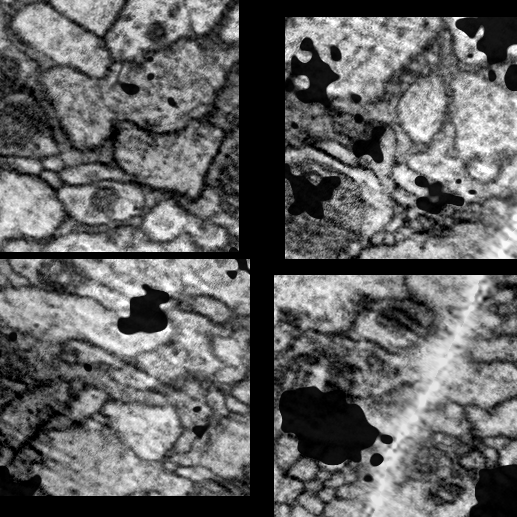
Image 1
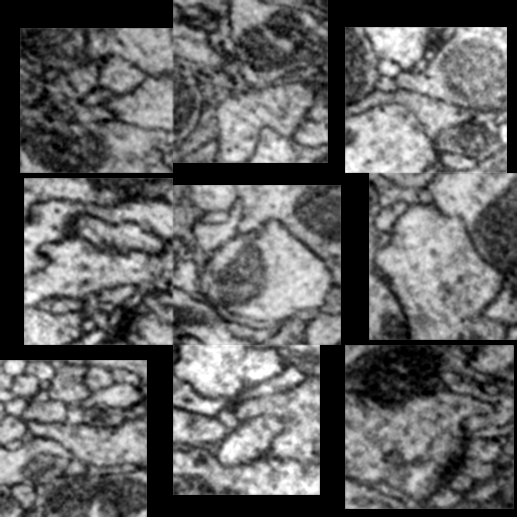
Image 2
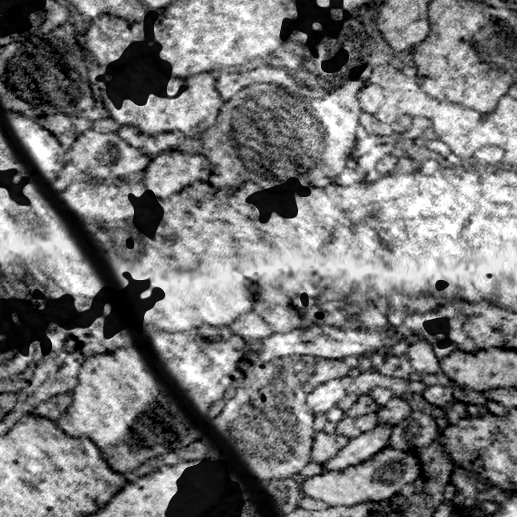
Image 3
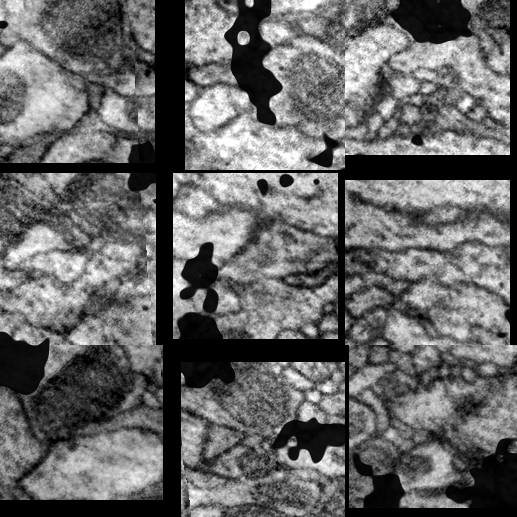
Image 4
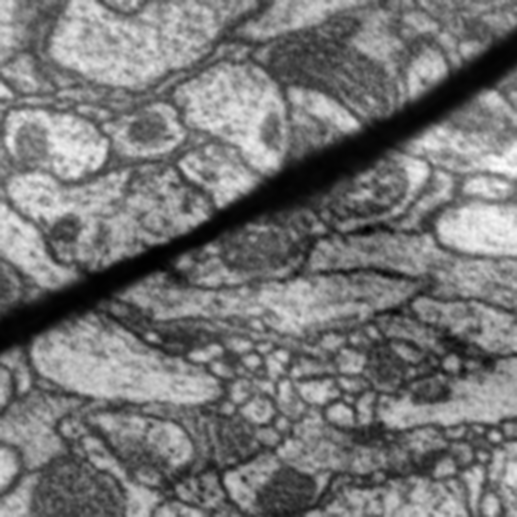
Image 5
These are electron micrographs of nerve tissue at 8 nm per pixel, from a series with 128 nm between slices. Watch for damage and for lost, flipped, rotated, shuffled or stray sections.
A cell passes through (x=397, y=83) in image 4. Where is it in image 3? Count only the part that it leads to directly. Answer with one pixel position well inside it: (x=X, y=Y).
(x=374, y=127)

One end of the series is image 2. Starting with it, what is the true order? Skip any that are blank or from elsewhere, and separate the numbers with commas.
2, 4, 3, 1, 5

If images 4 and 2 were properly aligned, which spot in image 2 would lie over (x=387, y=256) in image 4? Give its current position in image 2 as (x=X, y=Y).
(x=145, y=260)

